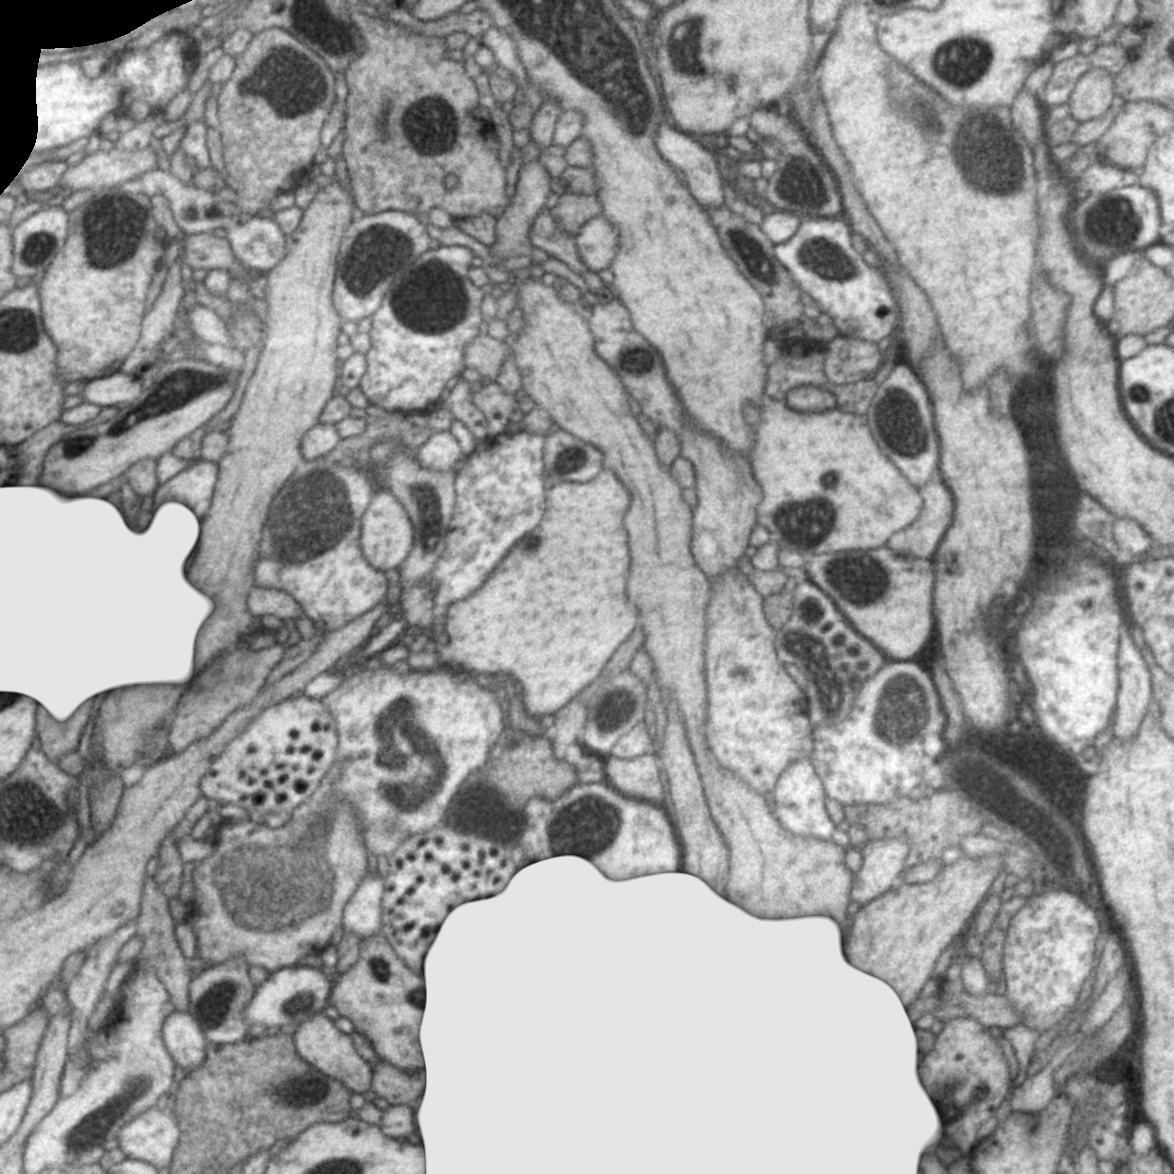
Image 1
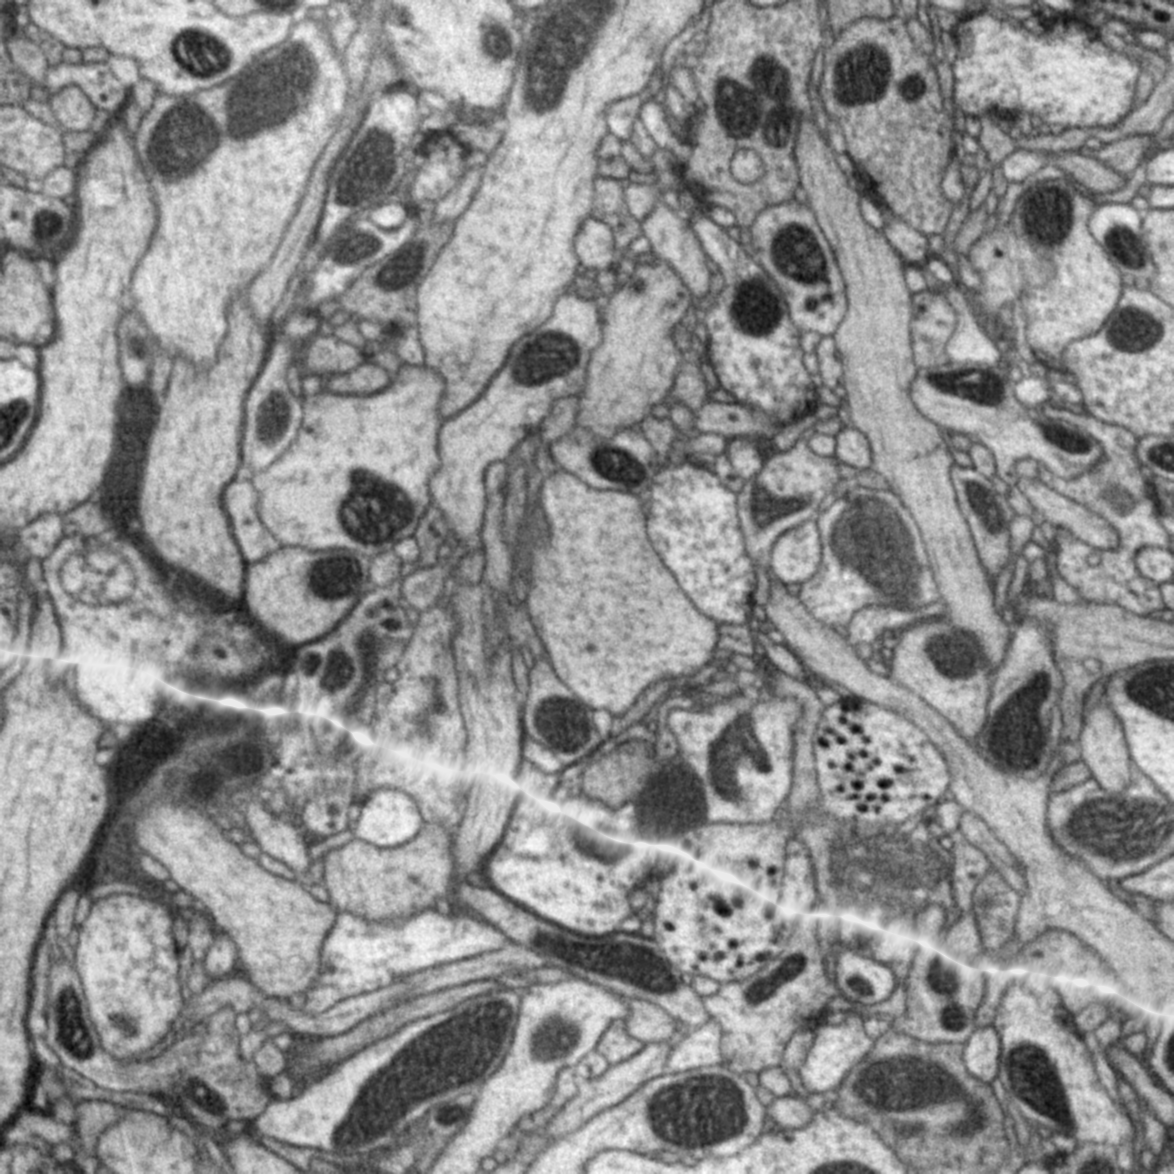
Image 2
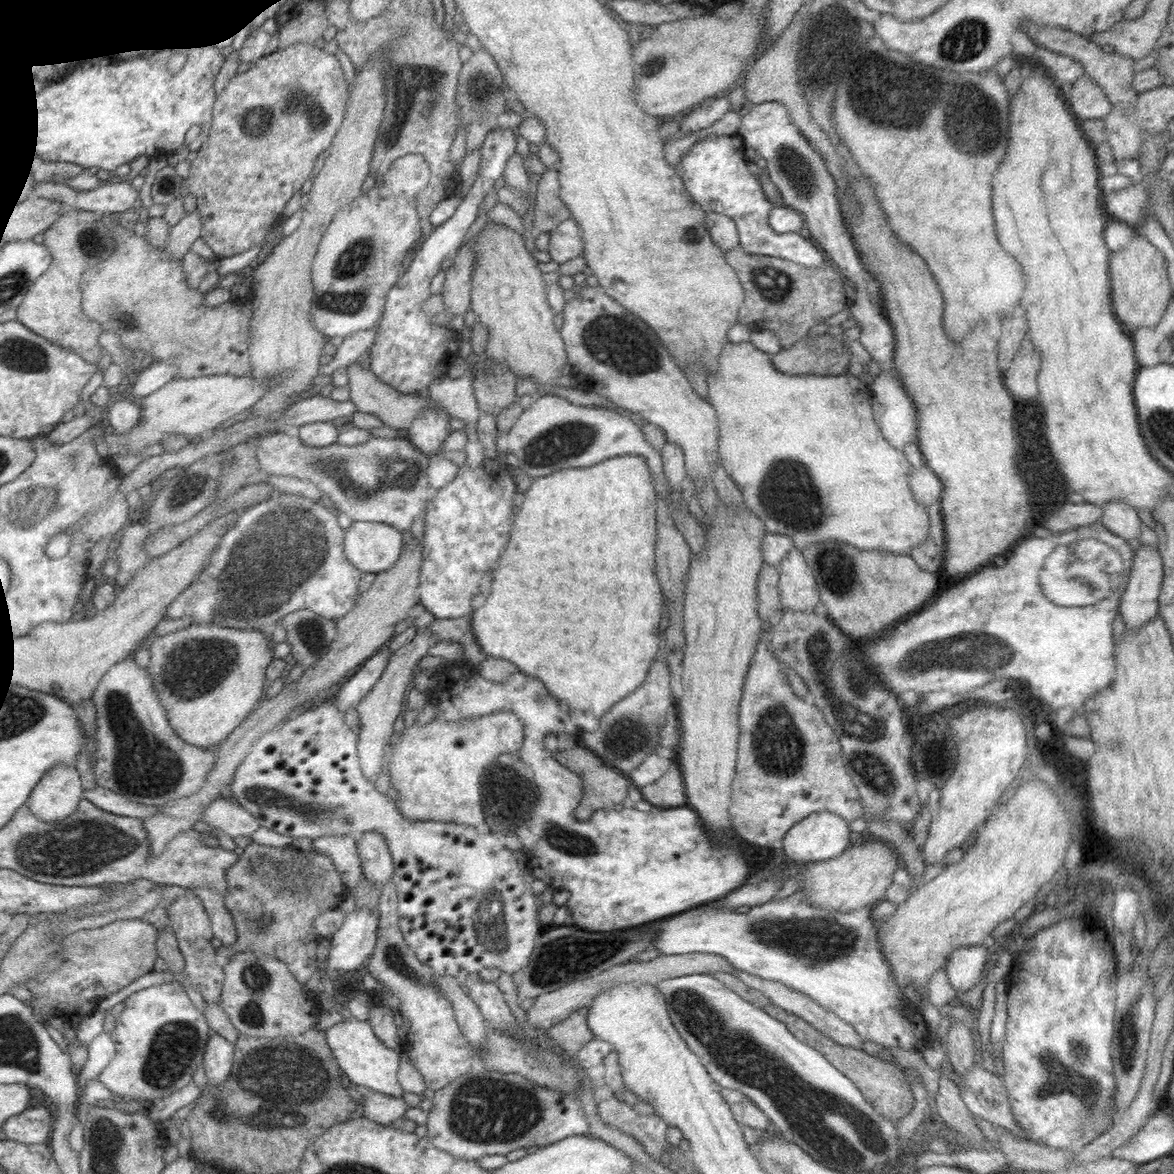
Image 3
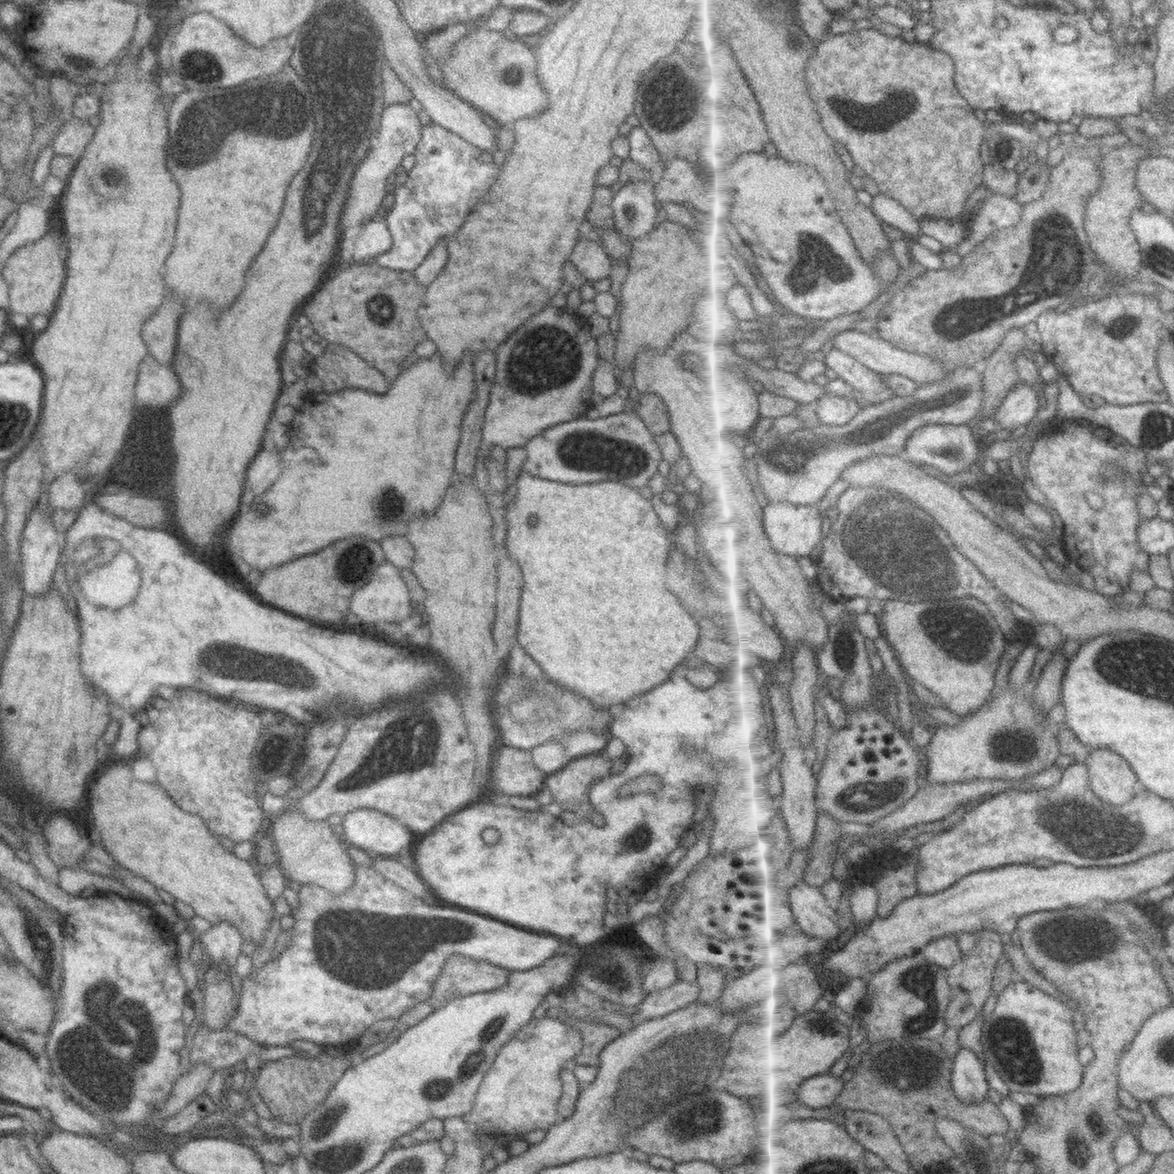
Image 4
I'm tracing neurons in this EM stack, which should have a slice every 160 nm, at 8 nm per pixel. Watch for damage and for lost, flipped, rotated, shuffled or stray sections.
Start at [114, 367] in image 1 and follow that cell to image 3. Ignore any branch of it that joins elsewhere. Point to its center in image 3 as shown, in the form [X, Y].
[80, 241]

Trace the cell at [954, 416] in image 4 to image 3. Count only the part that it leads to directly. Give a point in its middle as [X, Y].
[382, 481]

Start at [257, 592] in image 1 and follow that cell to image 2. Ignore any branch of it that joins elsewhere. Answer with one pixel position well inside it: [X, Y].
[865, 625]

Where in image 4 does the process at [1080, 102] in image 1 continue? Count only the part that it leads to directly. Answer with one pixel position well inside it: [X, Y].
[73, 139]

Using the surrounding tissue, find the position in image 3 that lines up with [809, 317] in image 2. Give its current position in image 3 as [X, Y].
[353, 317]

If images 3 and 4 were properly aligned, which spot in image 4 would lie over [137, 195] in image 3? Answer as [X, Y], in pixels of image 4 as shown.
[1037, 153]

